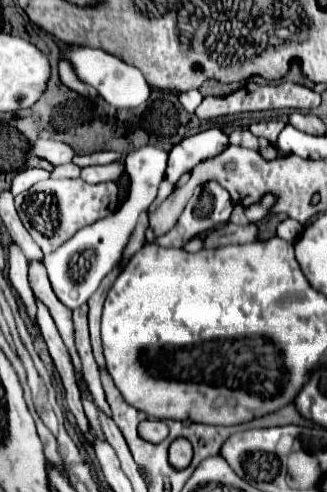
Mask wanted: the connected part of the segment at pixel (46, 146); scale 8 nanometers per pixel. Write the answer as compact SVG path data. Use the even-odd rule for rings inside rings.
M38 139L36 143L32 143L30 151L42 159L48 159L52 165L70 163L76 155L76 151L70 145L64 145L60 141L52 141L52 139Z

